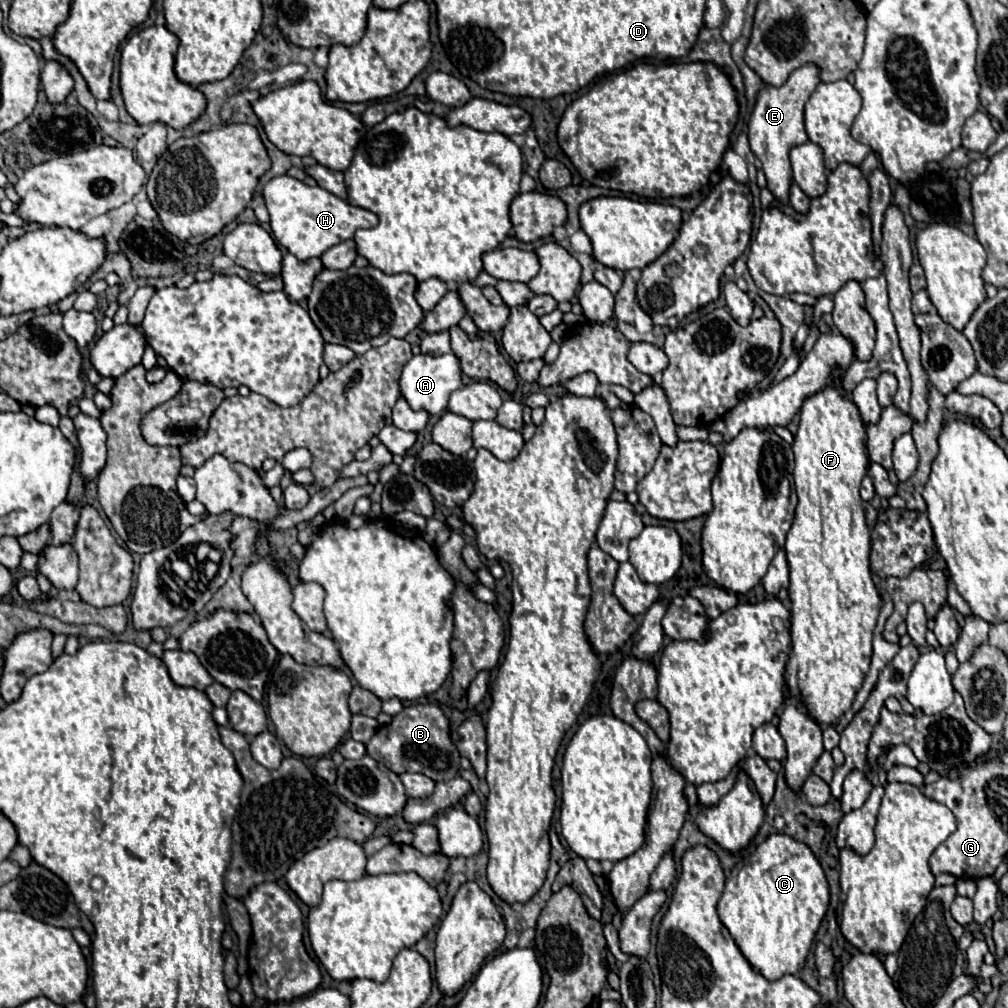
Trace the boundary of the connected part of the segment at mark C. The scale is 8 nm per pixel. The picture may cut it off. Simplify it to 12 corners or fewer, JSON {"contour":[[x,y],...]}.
{"contour":[[776,832],[736,862],[718,916],[768,980],[804,966],[828,902]]}

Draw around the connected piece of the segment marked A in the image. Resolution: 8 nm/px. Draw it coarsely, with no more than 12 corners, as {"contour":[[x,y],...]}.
{"contour":[[418,354],[400,376],[412,410],[438,416],[462,388],[458,358]]}

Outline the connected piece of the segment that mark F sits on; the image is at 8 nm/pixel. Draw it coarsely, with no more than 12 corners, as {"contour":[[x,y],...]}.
{"contour":[[844,370],[800,408],[788,682],[852,706],[880,594]]}

